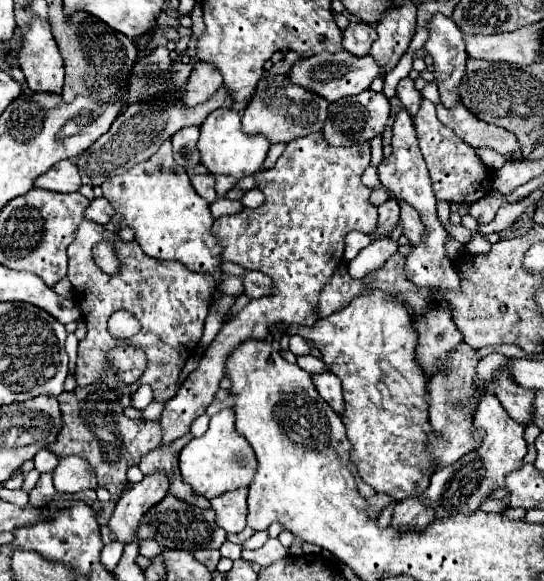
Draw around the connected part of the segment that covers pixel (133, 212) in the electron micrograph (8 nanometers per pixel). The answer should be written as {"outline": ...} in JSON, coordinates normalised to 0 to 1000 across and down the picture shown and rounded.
{"outline":[[[313,243],[298,246],[298,253],[276,274],[188,315],[188,329],[213,363],[206,384],[217,384],[221,391],[243,391],[250,398],[250,415],[272,442],[294,449],[331,449],[349,466],[390,473],[397,494],[386,525],[412,511],[401,494],[412,473],[404,460],[412,453],[408,422],[390,401],[393,373],[386,367],[386,353],[357,329],[342,291],[320,281]]]}

